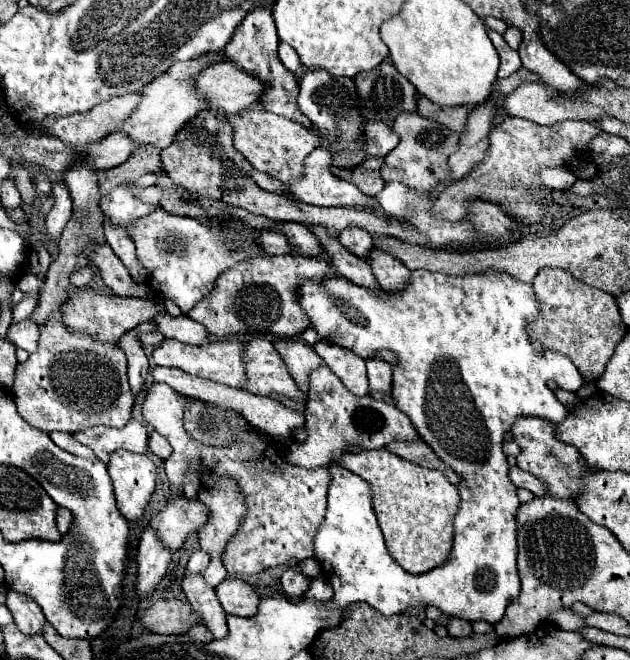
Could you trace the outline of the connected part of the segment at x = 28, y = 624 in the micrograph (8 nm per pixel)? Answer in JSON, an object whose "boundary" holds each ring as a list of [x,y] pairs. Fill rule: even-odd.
{"boundary":[[[6,586],[6,606],[14,616],[16,626],[24,632],[24,634],[38,634],[42,632],[42,626],[46,622],[40,606],[28,598],[26,594],[14,592],[12,588]]]}

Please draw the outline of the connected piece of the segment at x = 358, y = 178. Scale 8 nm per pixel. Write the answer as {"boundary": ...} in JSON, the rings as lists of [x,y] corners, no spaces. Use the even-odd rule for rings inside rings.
{"boundary":[[[368,158],[366,162],[362,162],[354,170],[332,168],[332,174],[354,184],[354,186],[358,186],[360,192],[364,192],[368,196],[376,196],[384,188],[384,180],[380,178],[382,162],[384,162],[384,158]]]}

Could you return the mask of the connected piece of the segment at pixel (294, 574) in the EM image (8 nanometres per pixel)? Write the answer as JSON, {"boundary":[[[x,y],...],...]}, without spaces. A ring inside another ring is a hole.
{"boundary":[[[290,568],[284,572],[284,576],[280,578],[284,594],[290,598],[300,598],[306,594],[308,586],[310,586],[310,578],[304,576],[298,568]]]}

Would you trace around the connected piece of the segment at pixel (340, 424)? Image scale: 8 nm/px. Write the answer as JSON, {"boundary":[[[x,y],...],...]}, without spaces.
{"boundary":[[[328,366],[312,370],[308,380],[310,390],[304,410],[308,438],[302,444],[292,444],[286,448],[284,456],[288,462],[304,468],[318,468],[328,466],[330,458],[340,458],[342,454],[346,454],[350,446],[356,446],[360,450],[378,450],[394,440],[418,438],[416,430],[410,424],[410,418],[404,412],[400,412],[394,404],[372,396],[354,396]]]}

